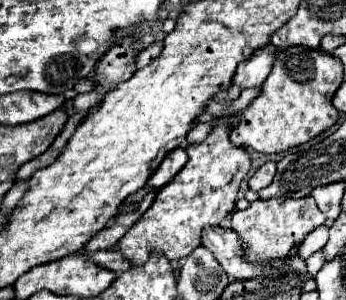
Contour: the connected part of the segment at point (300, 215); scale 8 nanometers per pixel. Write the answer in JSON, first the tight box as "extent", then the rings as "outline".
{"extent":[231,195,325,263],"outline":[[[311,195],[301,199],[257,199],[247,209],[231,215],[231,229],[239,233],[241,241],[245,243],[245,257],[253,263],[265,263],[289,255],[295,243],[301,243],[307,233],[323,223],[325,215],[321,215]]]}

